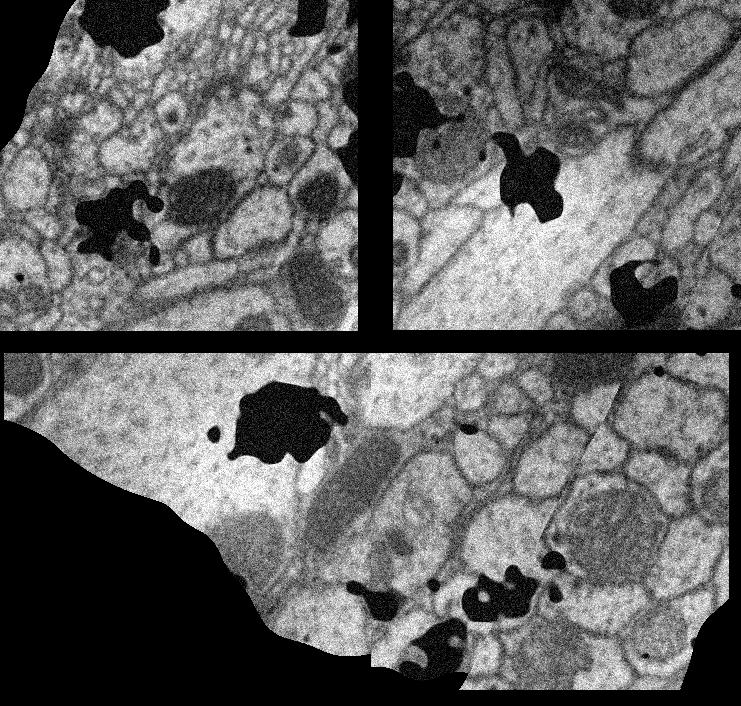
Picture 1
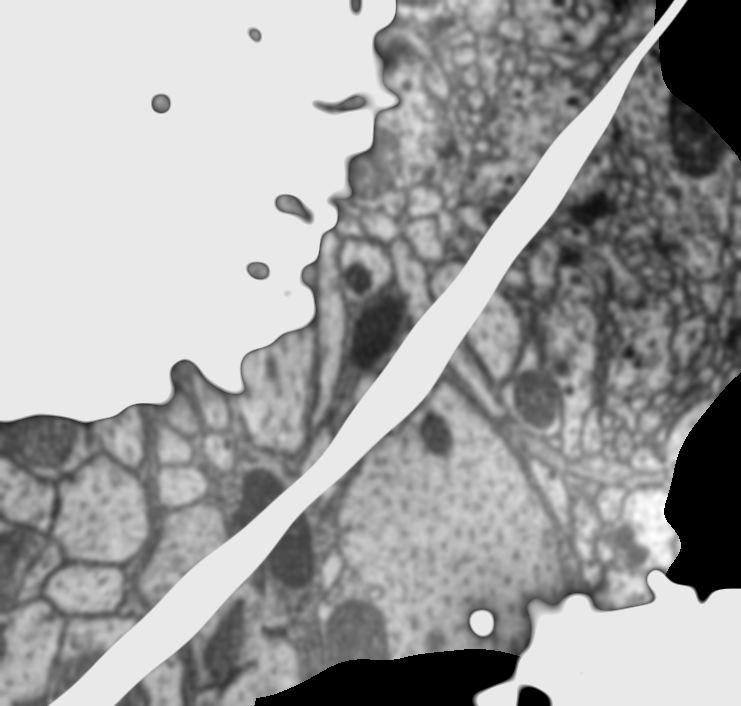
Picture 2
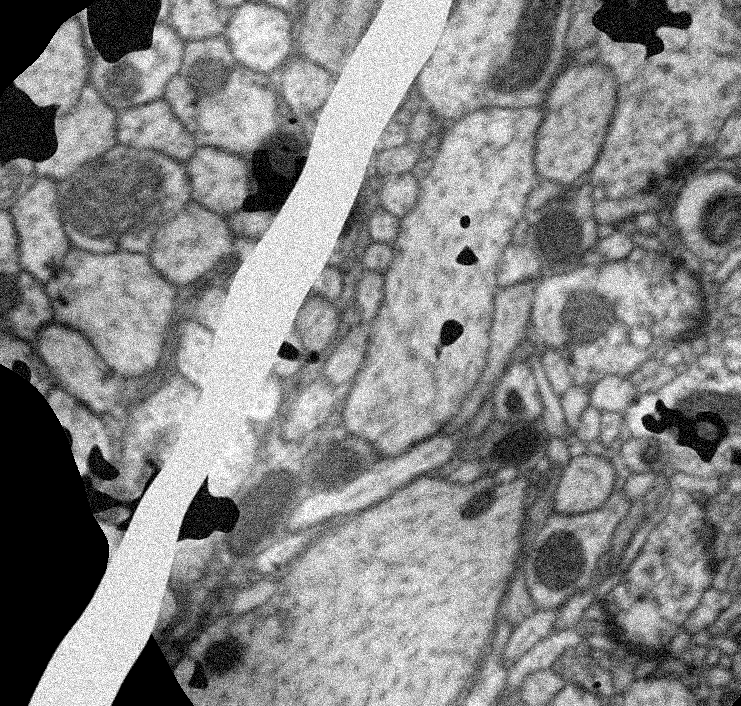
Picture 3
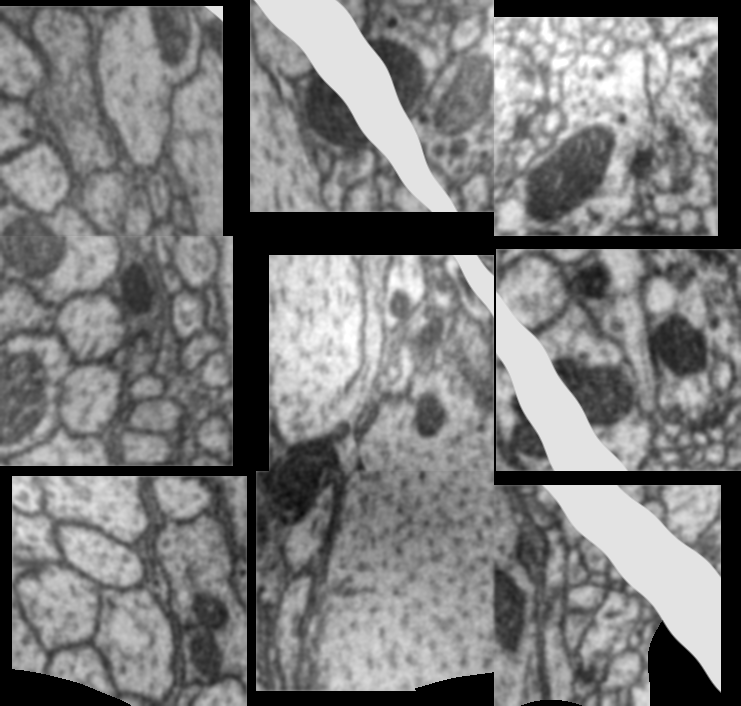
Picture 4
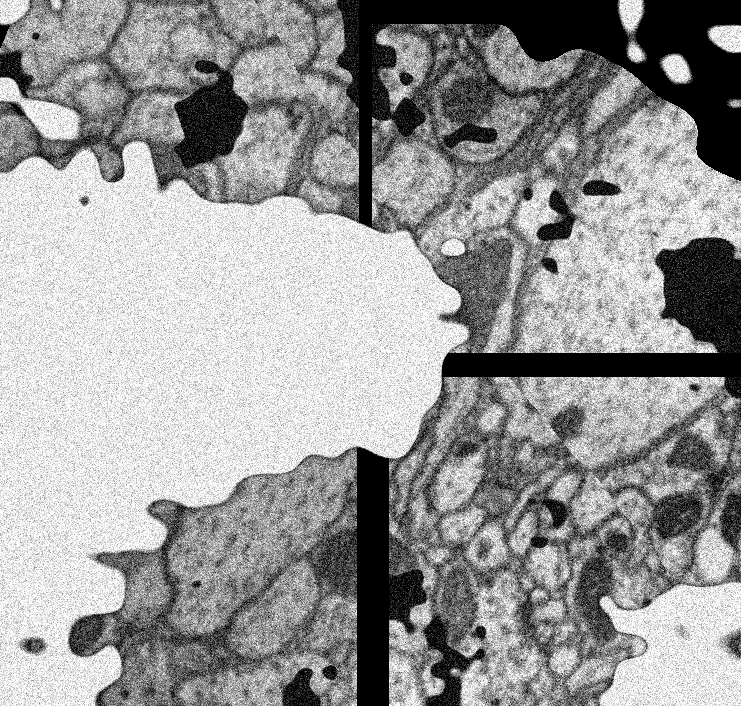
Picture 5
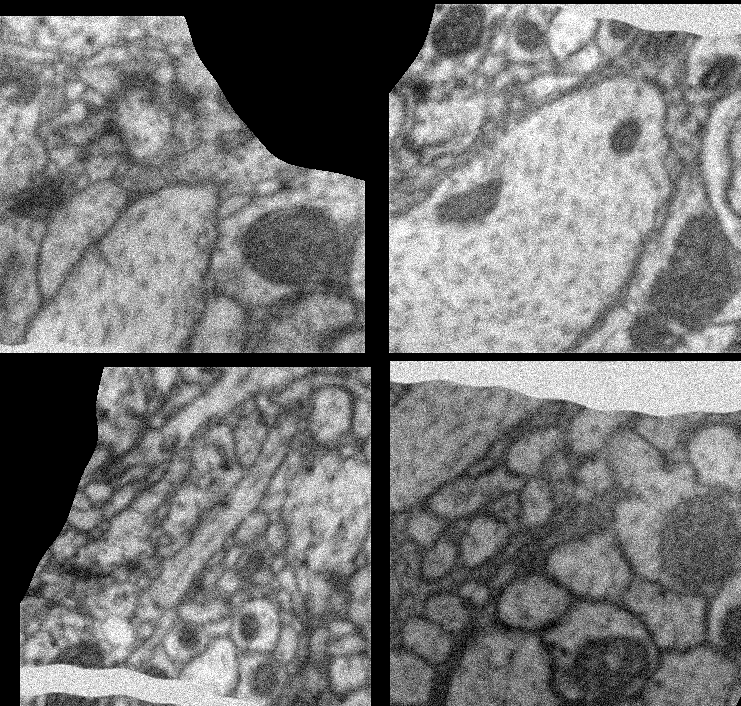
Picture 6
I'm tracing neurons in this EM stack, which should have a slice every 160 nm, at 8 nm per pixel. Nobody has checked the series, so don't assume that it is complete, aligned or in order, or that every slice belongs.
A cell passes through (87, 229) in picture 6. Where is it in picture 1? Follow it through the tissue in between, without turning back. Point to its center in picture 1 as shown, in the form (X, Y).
(662, 57)

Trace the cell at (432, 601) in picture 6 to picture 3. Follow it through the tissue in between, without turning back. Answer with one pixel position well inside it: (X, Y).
(318, 323)

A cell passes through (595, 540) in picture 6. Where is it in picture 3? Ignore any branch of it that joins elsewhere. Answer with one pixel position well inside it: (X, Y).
(218, 174)

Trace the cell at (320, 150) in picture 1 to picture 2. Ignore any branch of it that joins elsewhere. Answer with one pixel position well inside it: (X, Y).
(424, 238)

